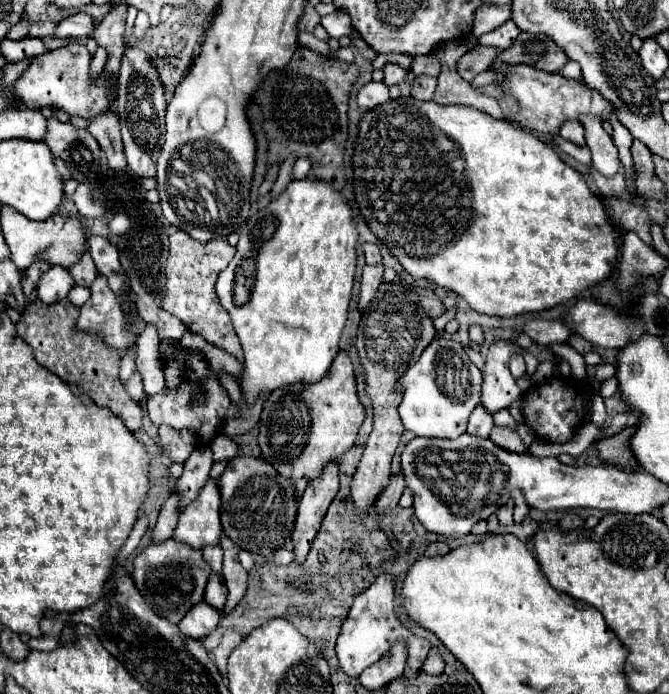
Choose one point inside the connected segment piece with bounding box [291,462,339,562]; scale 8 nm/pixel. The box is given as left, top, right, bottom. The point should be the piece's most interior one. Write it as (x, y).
(318, 495)

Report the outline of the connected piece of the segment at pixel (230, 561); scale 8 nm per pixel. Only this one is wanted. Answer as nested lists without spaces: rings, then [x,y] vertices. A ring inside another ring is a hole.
[[[221,534],[221,548],[225,552],[223,556],[223,572],[221,576],[225,578],[227,582],[227,588],[229,588],[229,596],[227,596],[227,604],[225,604],[225,612],[231,612],[235,608],[235,604],[243,598],[245,594],[245,588],[247,588],[247,572],[245,568],[241,566],[237,554],[237,546],[225,536]]]

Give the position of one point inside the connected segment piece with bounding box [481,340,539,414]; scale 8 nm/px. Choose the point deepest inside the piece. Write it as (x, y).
(499, 388)

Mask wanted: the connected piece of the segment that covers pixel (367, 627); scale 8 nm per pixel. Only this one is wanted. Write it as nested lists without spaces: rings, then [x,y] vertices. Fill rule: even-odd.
[[[383,572],[377,576],[377,580],[355,598],[351,612],[347,616],[347,622],[343,622],[341,626],[341,634],[337,640],[337,658],[339,658],[339,666],[343,668],[343,672],[351,678],[357,678],[367,666],[375,664],[377,660],[381,660],[381,656],[391,648],[391,644],[395,644],[399,638],[407,640],[409,644],[409,658],[407,658],[407,676],[415,676],[425,658],[427,652],[431,648],[431,644],[425,638],[417,638],[411,630],[407,630],[397,612],[395,612],[395,578],[389,572]]]

